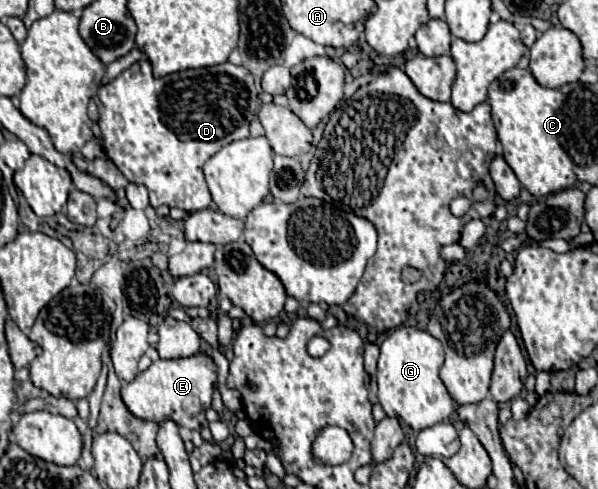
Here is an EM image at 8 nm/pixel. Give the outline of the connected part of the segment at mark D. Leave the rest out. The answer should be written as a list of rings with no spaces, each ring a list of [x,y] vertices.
[[[141,58],[115,80],[101,86],[95,94],[95,104],[99,108],[99,126],[105,154],[129,182],[143,184],[149,190],[151,206],[159,208],[161,204],[167,204],[169,208],[177,206],[187,212],[197,212],[209,208],[213,202],[203,178],[203,164],[223,146],[249,136],[249,124],[259,106],[259,98],[253,76],[243,66],[223,62],[209,68],[175,72],[155,80],[149,60]]]

